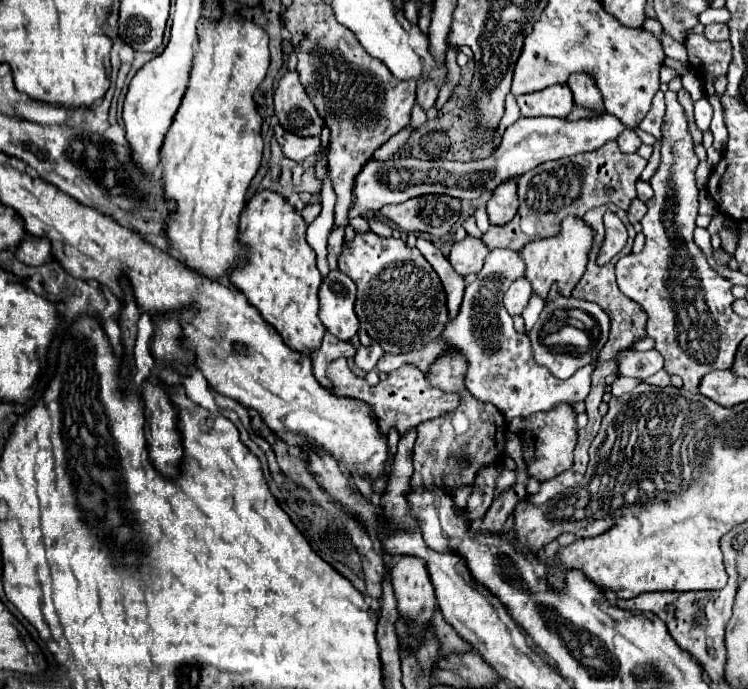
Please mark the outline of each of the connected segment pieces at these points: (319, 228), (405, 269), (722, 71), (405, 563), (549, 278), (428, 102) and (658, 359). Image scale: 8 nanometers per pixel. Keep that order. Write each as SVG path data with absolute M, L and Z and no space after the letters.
M326 178L326 184L320 190L320 198L322 198L322 212L308 226L306 240L314 248L317 255L317 267L322 277L325 278L330 272L328 262L326 262L326 242L328 242L328 236L334 228L334 204L336 204L334 190L330 186L330 178Z
M374 232L356 234L350 248L344 248L338 268L348 274L356 288L356 316L368 336L388 354L422 350L432 340L442 336L448 324L446 292L438 274L426 258L408 248L402 238L380 238Z
M696 34L696 42L686 42L688 60L694 70L702 76L710 76L716 82L720 76L726 76L726 68L732 60L732 44L726 42L710 42L706 36Z
M400 556L392 568L392 586L398 598L398 612L426 628L436 610L434 586L426 572L426 564L414 556Z
M566 216L566 220L562 220L562 228L560 228L558 236L550 236L546 240L534 240L534 242L526 244L526 248L522 248L520 256L526 262L524 278L532 284L534 292L540 294L542 298L548 296L554 282L558 284L558 290L564 296L570 296L572 288L578 284L578 280L582 278L582 274L586 270L592 244L594 244L594 230L582 218Z
M424 80L424 82L420 82L420 86L418 86L418 98L416 98L416 102L424 108L424 110L428 110L434 102L436 102L436 98L438 98L438 90L440 90L440 86L438 84L434 84L434 80Z
M648 350L648 352L622 352L620 362L618 362L618 374L620 376L636 376L646 380L648 376L656 374L662 368L664 360L658 350Z

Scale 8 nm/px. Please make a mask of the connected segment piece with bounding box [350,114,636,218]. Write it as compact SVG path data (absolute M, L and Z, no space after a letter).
M602 114L602 116L590 118L590 120L574 120L574 122L568 122L562 118L520 118L518 122L514 122L512 126L506 128L506 132L502 136L502 144L496 148L496 152L492 156L488 156L484 160L464 164L464 162L450 162L450 160L418 160L418 158L376 160L376 158L370 158L362 166L362 172L358 172L358 176L354 178L354 206L350 208L350 218L368 216L372 212L378 212L386 204L400 204L404 200L410 200L410 198L422 196L422 194L448 194L448 196L454 196L460 200L474 200L480 196L480 192L488 192L488 190L492 192L504 180L518 178L524 172L528 172L548 160L558 160L564 156L598 150L608 140L616 140L616 136L620 136L624 130L636 130L636 128L626 128L618 118L614 118L610 114Z

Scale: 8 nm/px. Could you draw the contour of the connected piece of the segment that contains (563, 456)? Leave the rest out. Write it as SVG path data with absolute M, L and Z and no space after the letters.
M558 404L550 412L538 412L528 418L514 418L508 424L508 428L516 432L522 440L524 460L528 464L530 476L536 476L544 482L572 466L572 450L576 446L576 420L574 418L576 414L570 404Z

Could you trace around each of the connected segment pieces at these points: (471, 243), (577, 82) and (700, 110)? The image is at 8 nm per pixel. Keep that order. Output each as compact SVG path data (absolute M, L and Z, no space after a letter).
M468 234L464 240L460 240L452 246L448 260L458 274L466 276L472 272L478 274L482 270L488 254L490 254L490 250L486 248L486 244L482 244L482 238L474 238Z
M572 74L568 78L568 86L574 94L574 102L580 108L592 108L594 112L604 112L604 104L602 104L602 96L594 84L594 80L590 76L584 74Z
M702 98L696 102L696 108L694 108L694 118L696 118L696 126L702 130L702 132L708 132L710 130L710 120L712 120L712 106L708 102L708 98Z

